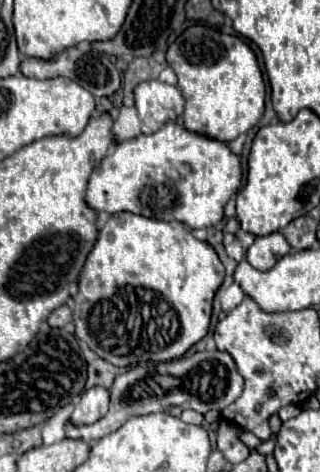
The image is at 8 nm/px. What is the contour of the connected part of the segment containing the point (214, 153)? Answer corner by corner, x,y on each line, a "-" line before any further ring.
166,122
150,136
114,146
88,180
86,202
96,212
132,212
146,218
182,222
188,228
210,228
222,220
224,204
242,184
240,156
226,142

